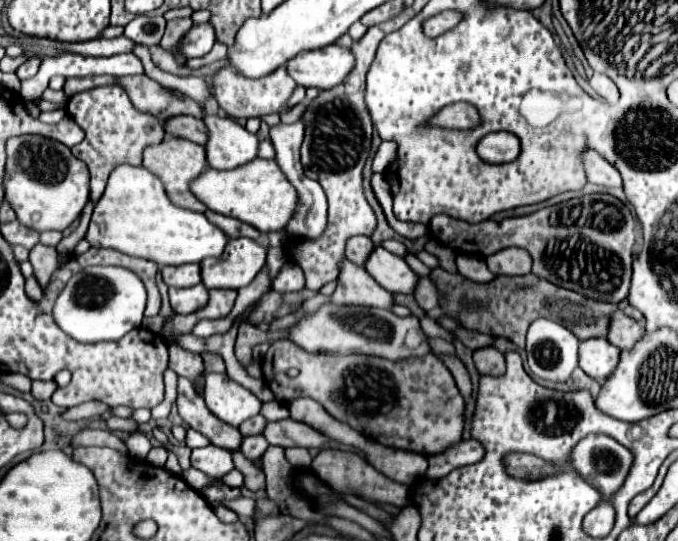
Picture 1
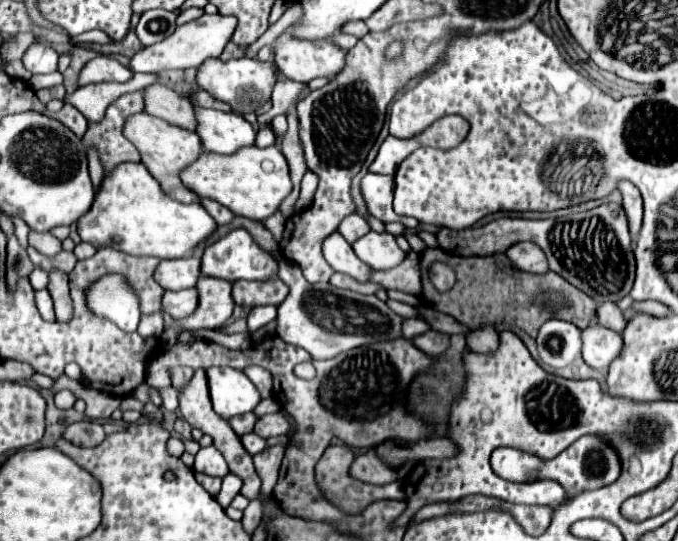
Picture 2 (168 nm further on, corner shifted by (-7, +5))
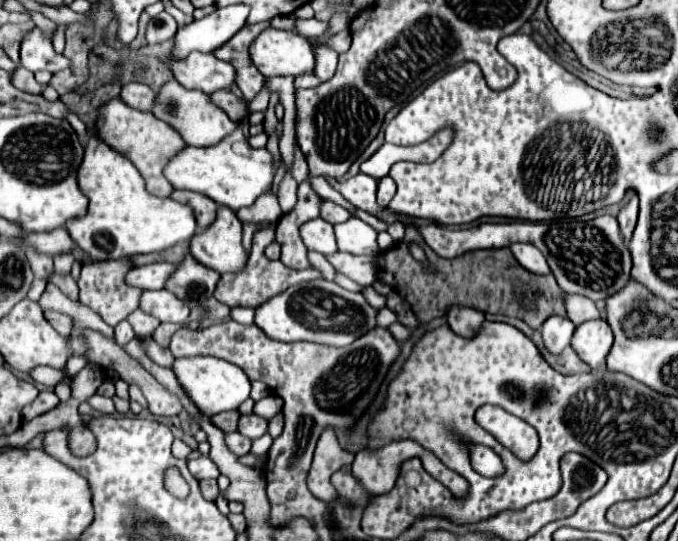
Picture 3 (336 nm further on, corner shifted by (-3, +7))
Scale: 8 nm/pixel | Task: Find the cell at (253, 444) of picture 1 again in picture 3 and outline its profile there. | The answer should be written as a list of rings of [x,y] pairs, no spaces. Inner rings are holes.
[[[227,433],[225,435],[225,445],[229,447],[229,451],[231,453],[235,453],[237,457],[241,457],[241,455],[247,455],[249,453],[249,449],[251,449],[251,439],[247,439],[247,437],[243,437],[241,433]]]

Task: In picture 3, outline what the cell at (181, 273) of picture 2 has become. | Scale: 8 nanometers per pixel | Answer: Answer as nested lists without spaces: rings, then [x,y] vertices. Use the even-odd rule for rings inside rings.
[[[151,263],[137,269],[129,269],[129,273],[125,275],[125,283],[137,289],[163,289],[165,277],[169,277],[173,269],[175,265],[171,263]]]

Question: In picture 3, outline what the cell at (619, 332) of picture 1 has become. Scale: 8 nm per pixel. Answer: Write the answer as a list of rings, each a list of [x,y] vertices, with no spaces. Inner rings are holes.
[[[565,293],[565,295],[563,295],[563,303],[565,303],[567,317],[569,317],[575,325],[581,325],[583,321],[589,321],[589,319],[597,319],[597,317],[599,317],[599,309],[597,309],[595,303],[589,301],[587,297],[573,295],[573,293]]]

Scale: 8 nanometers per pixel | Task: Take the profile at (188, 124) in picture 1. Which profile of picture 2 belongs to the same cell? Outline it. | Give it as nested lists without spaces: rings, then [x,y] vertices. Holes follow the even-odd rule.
[[[155,83],[145,87],[145,111],[175,127],[181,127],[187,131],[197,129],[195,109],[189,103],[189,99],[185,99],[183,95],[175,93],[165,85]]]

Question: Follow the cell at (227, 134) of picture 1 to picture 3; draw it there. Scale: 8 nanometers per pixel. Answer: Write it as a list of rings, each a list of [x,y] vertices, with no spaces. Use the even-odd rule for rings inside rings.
[[[167,81],[161,85],[161,89],[155,95],[155,105],[151,111],[155,117],[159,117],[167,125],[171,125],[177,133],[181,133],[181,137],[187,145],[195,145],[195,147],[215,145],[217,141],[221,141],[221,137],[229,135],[237,127],[227,117],[227,113],[211,101],[211,97],[207,93],[195,91],[195,89],[189,91],[189,89],[181,87],[177,81]]]

